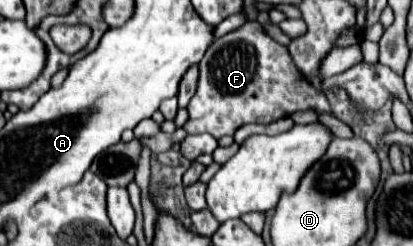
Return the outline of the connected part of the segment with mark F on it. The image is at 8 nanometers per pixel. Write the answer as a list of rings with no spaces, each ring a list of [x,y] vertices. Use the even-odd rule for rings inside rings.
[[[256,21],[244,23],[228,35],[214,39],[198,67],[198,89],[188,103],[188,121],[184,123],[184,131],[190,135],[210,133],[220,139],[225,135],[233,136],[234,131],[246,123],[268,125],[296,111],[332,115],[328,97],[312,87],[312,83],[296,69],[290,51],[268,37]]]

